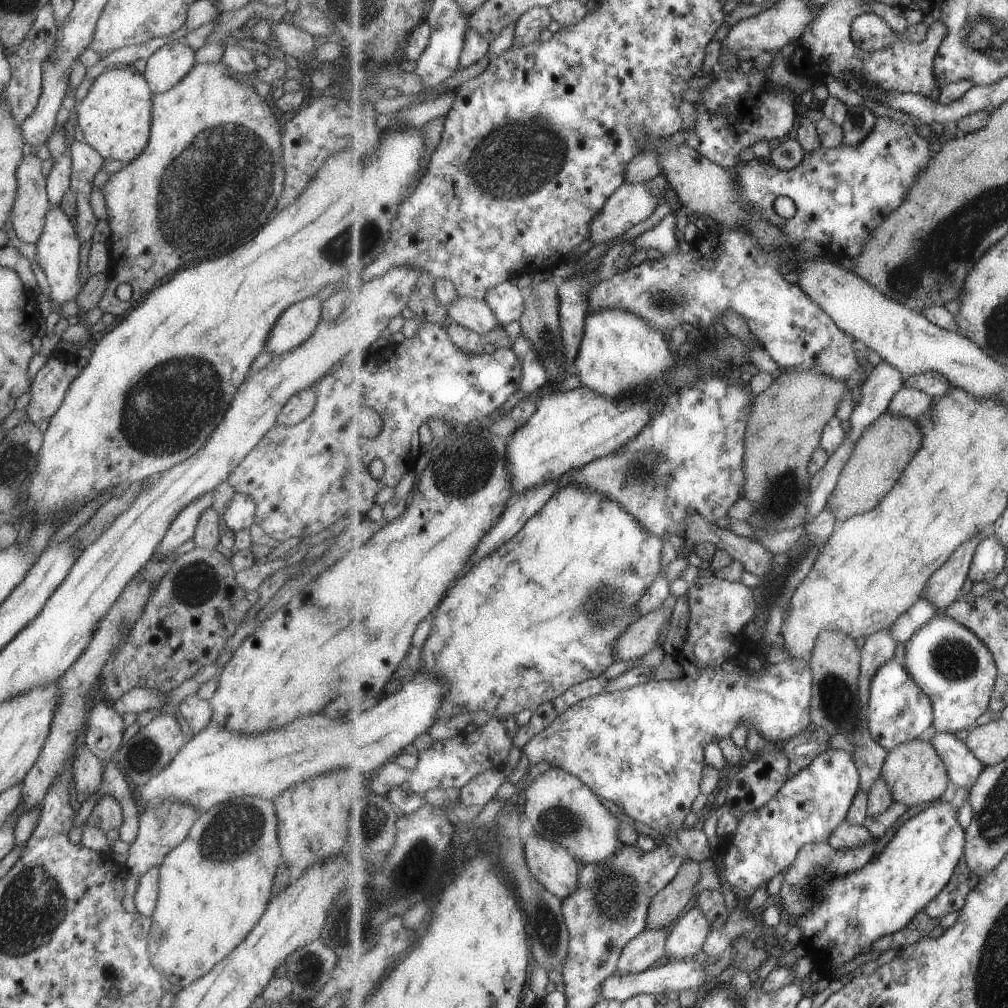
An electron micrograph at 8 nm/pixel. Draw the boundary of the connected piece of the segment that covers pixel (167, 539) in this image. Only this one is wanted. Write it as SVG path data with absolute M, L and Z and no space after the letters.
M212 491L204 492L201 496L195 497L186 507L183 507L178 515L168 524L167 530L157 545L155 555L163 560L168 557L173 549L181 546L194 535L199 515L213 504Z

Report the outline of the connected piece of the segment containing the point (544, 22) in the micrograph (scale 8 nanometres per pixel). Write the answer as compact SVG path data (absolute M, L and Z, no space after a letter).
M535 7L527 11L514 26L513 46L533 44L541 38L541 32L547 30L553 20L547 7Z

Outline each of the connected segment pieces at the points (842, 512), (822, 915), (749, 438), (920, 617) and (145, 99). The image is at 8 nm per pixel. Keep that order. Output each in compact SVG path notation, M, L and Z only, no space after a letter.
M885 412L857 443L851 458L841 471L837 486L828 496L826 508L831 509L839 521L873 510L901 478L907 465L921 448L923 439L917 421Z
M946 798L941 804L936 803L911 817L899 827L878 856L874 856L860 869L829 881L824 886L824 895L818 900L818 905L792 921L803 932L802 952L812 957L815 967L824 975L830 976L834 968L841 968L849 960L867 951L881 937L895 934L909 926L913 918L941 894L966 851L966 830L959 824L958 812Z
M799 369L782 370L771 383L771 386L755 396L754 407L750 414L750 422L746 430L746 454L744 468L746 469L746 486L742 496L754 503L754 511L745 522L766 530L769 534L803 526L808 520L808 498L812 474L810 462L814 452L822 446L824 428L832 416L836 415L838 402L851 388L846 383L833 380L816 371L803 371Z
M925 597L919 599L907 612L904 612L888 631L899 644L906 643L923 625L933 619L937 608Z
M116 65L105 68L89 85L87 94L77 102L75 110L76 124L84 134L85 142L93 147L102 159L110 158L126 164L131 162L145 148L148 141L151 122L152 93L143 74L131 65Z

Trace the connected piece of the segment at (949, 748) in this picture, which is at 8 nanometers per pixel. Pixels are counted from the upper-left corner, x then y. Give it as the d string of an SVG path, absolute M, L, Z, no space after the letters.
M932 730L930 735L934 747L946 761L952 789L954 787L966 788L970 794L986 767L984 762L981 762L981 759L971 752L966 741L959 740L955 733Z

